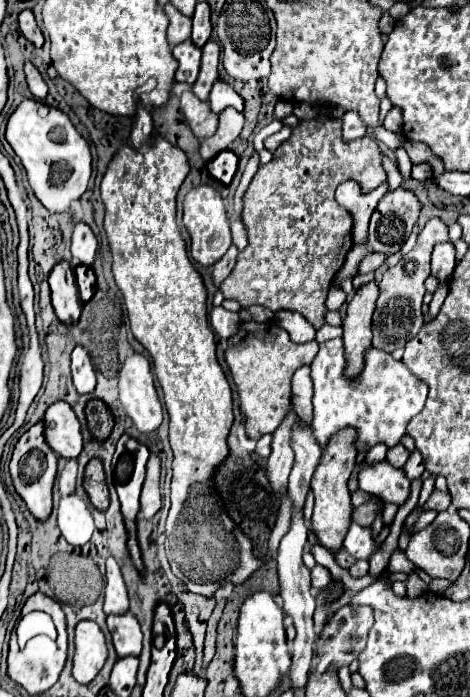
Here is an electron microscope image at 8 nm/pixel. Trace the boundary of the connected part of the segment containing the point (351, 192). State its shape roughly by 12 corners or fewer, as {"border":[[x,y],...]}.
{"border":[[388,182],[364,192],[340,184],[336,202],[354,216],[354,244],[366,242],[370,217]]}

